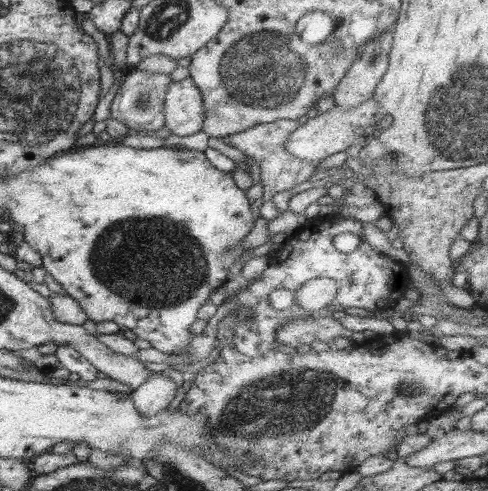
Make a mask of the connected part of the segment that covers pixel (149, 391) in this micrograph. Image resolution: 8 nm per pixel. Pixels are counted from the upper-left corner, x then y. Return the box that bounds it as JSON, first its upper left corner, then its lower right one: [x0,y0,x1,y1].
[132,372,176,418]

